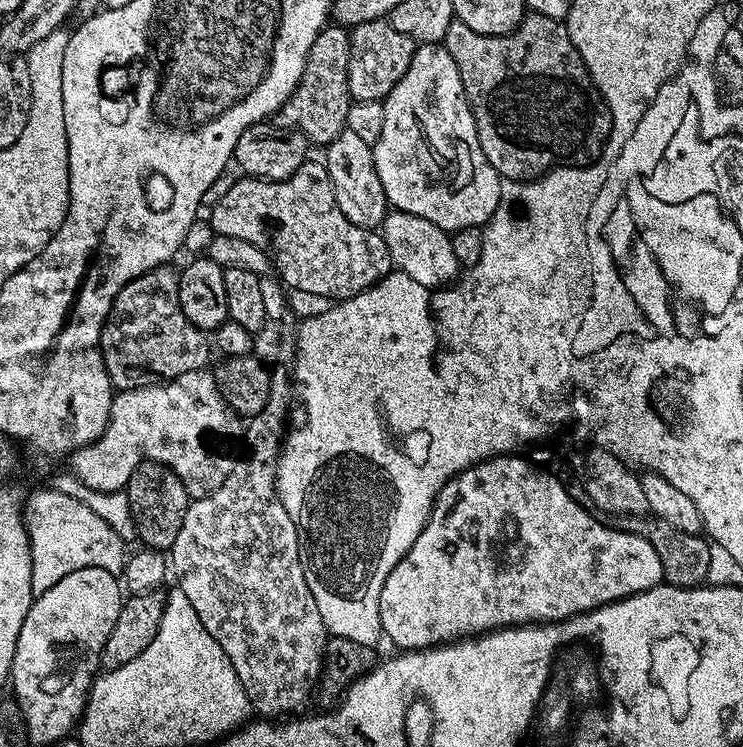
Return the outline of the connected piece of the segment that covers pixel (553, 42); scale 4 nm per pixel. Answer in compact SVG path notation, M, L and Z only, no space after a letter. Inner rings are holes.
M529 11L507 36L487 36L453 19L442 43L458 66L468 105L474 114L478 142L482 142L482 154L486 154L486 162L505 181L534 180L554 168L583 168L600 159L604 143L612 132L612 115L574 42L570 42L567 23Z

